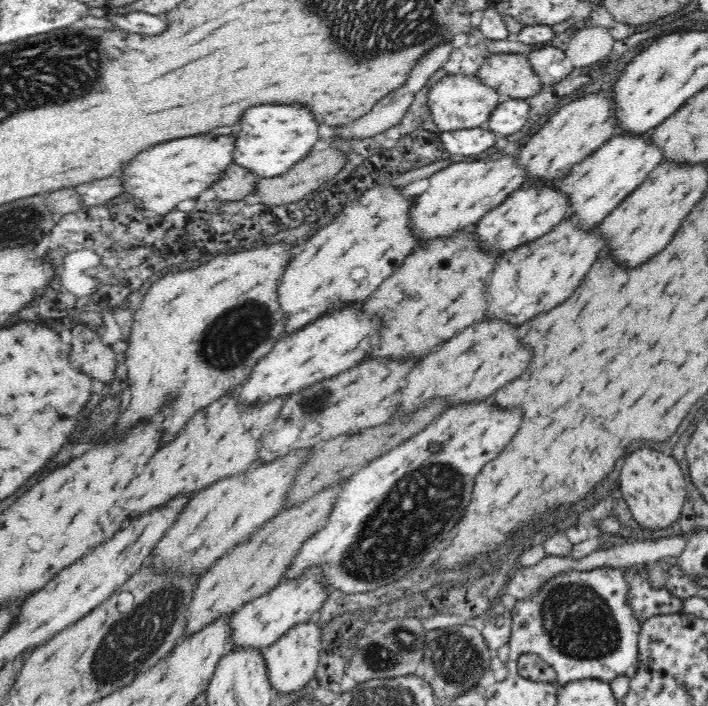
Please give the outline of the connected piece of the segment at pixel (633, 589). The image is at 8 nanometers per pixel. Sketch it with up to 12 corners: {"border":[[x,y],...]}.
{"border":[[650,567],[622,569],[627,603],[640,624],[682,613],[684,599],[648,582]]}

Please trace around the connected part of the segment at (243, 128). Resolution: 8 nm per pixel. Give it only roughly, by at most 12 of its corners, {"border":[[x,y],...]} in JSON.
{"border":[[252,106],[234,164],[272,178],[319,140],[302,106]]}

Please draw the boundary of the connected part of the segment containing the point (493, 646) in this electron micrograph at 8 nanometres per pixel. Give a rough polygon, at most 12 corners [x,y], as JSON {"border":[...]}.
{"border":[[492,605],[482,637],[490,651],[509,644],[512,617],[504,605]]}

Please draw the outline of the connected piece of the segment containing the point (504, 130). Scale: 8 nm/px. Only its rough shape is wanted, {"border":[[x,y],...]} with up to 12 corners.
{"border":[[503,99],[485,127],[499,136],[526,124],[530,105]]}

